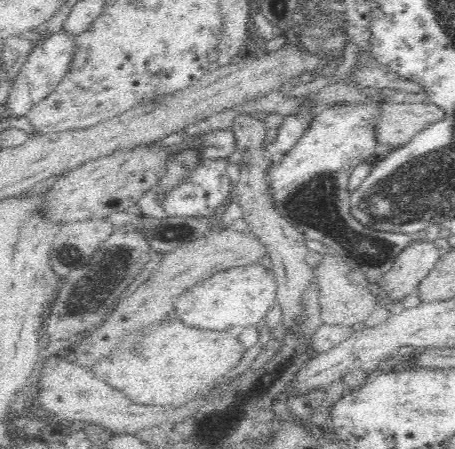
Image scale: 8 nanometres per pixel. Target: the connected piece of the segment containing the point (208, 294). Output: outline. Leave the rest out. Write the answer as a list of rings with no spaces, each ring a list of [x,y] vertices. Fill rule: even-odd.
[[[255,263],[243,268],[229,268],[194,284],[182,292],[175,302],[175,312],[183,324],[203,330],[229,330],[233,326],[249,326],[261,322],[275,302],[275,277],[271,269]]]

